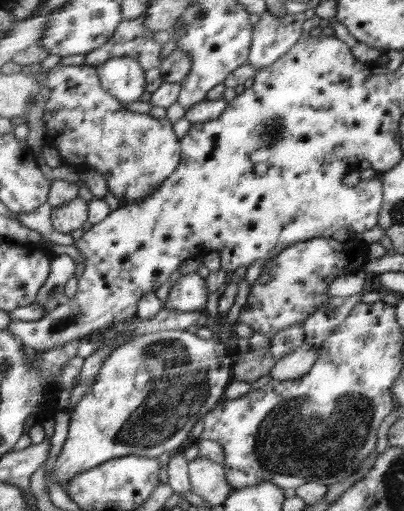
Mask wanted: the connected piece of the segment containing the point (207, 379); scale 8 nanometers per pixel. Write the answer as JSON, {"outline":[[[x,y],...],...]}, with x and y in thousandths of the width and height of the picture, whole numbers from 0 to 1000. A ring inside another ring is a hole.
{"outline":[[[426,646],[354,654],[290,679],[255,706],[230,753],[176,804],[168,851],[126,922],[131,935],[153,949],[181,932],[287,896],[334,890],[389,900],[401,886],[433,886],[473,836],[542,791],[572,746],[567,718],[537,703],[537,679],[552,677],[522,661],[502,667],[463,646]]]}

